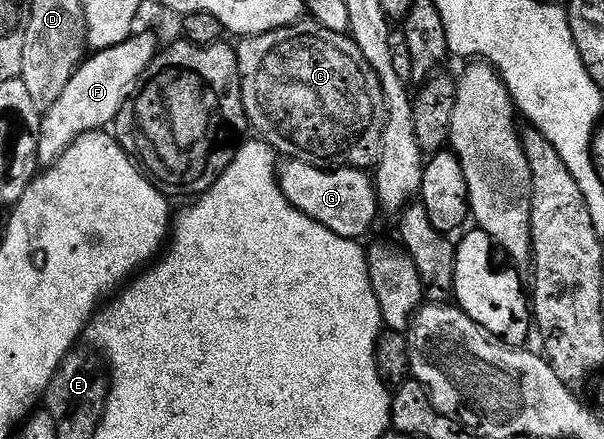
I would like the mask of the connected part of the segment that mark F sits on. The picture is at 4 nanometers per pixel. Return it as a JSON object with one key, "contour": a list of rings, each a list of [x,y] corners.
{"contour":[[[136,30],[117,45],[106,46],[85,55],[73,70],[62,94],[58,95],[39,121],[37,161],[44,166],[50,165],[57,156],[63,154],[70,142],[74,142],[76,136],[111,125],[134,90],[142,70],[146,70],[157,51],[155,34]]]}

